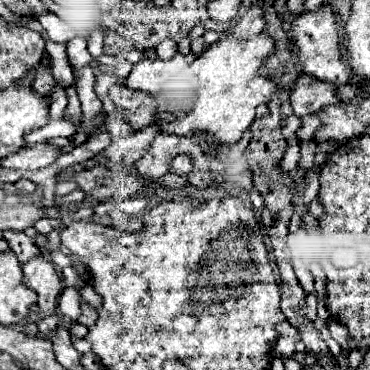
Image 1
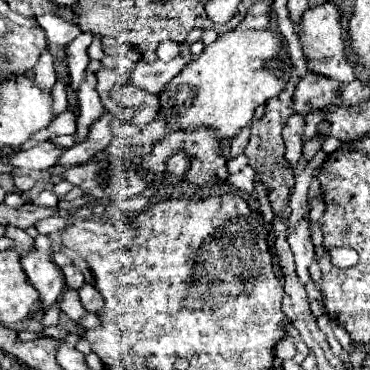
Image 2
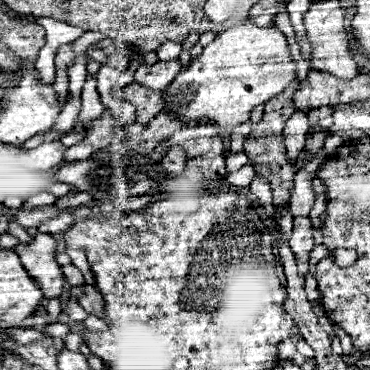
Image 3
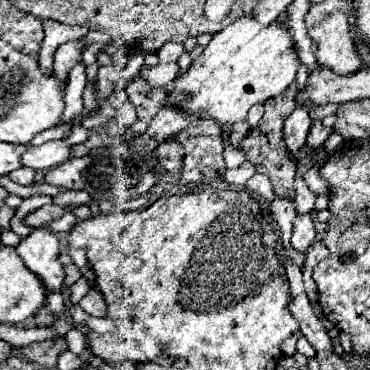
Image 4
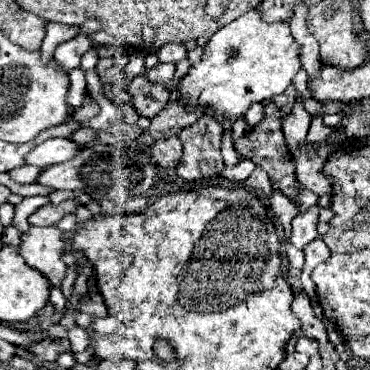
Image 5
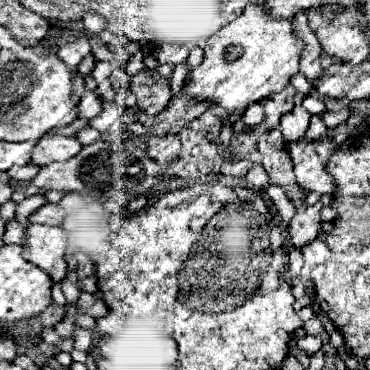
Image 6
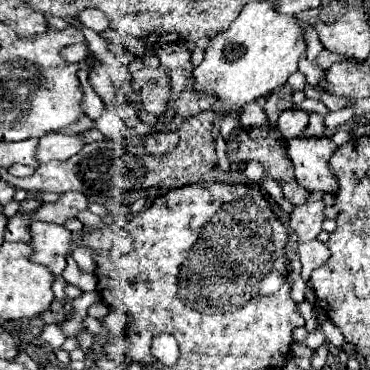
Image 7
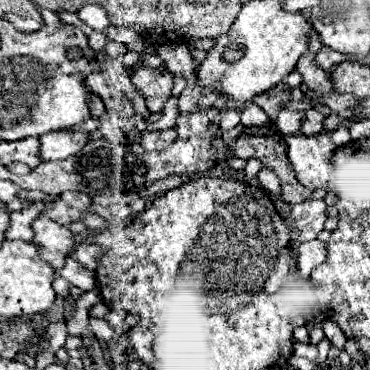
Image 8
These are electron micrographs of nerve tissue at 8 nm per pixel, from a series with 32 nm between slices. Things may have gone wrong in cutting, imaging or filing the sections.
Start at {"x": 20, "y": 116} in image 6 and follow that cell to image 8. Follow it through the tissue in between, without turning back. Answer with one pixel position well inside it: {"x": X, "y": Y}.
{"x": 31, "y": 87}

